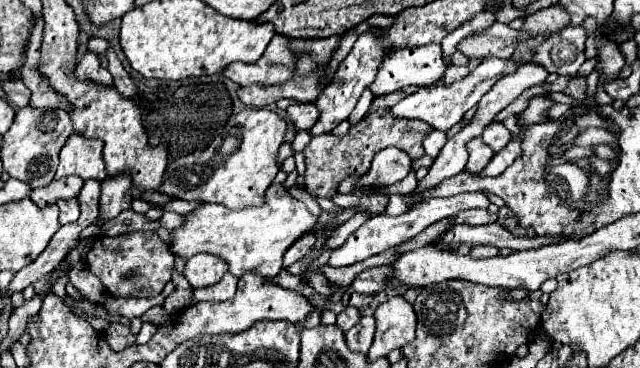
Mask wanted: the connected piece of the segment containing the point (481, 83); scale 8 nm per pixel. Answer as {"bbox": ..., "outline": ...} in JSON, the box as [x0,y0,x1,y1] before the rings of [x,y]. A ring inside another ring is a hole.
{"bbox":[390,58,516,130],"outline":[[[484,58],[466,78],[462,78],[460,82],[454,82],[450,86],[432,86],[432,88],[420,88],[416,94],[400,100],[394,108],[390,108],[390,114],[396,118],[418,118],[426,124],[430,124],[436,130],[450,130],[456,122],[462,120],[462,116],[480,102],[482,94],[486,94],[496,80],[500,80],[504,74],[512,74],[512,70],[516,70],[516,64],[511,58]]]}

